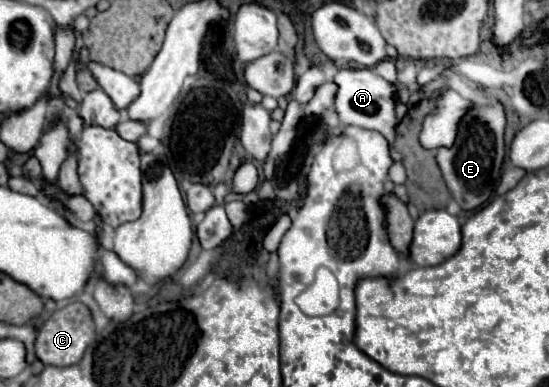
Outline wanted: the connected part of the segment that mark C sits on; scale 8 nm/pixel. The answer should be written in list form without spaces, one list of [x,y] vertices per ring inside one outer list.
[[[71,302],[59,310],[55,310],[49,320],[41,326],[41,330],[37,332],[37,340],[35,340],[35,356],[43,362],[43,364],[51,364],[51,366],[73,366],[81,360],[85,348],[95,340],[95,324],[91,318],[91,312],[85,304],[79,302]]]

